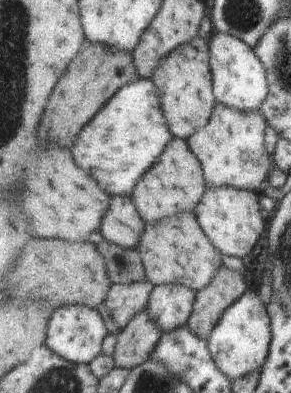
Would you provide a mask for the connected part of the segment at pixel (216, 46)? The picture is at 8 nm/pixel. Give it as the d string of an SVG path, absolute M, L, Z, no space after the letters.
M215 32L211 41L212 70L219 102L239 111L263 111L271 94L271 81L260 55L245 40L231 34Z

